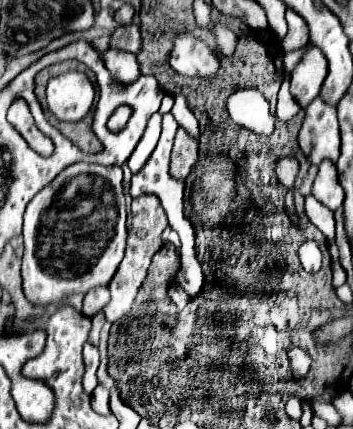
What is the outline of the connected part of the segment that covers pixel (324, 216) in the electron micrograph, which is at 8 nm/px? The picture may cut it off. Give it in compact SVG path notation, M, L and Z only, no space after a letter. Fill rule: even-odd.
M315 168L309 170L311 174L305 178L305 182L301 184L301 194L305 196L305 214L307 218L325 234L327 240L335 240L335 220L333 220L333 212L329 208L325 208L321 202L317 202L311 196L311 180L313 180L313 172Z

